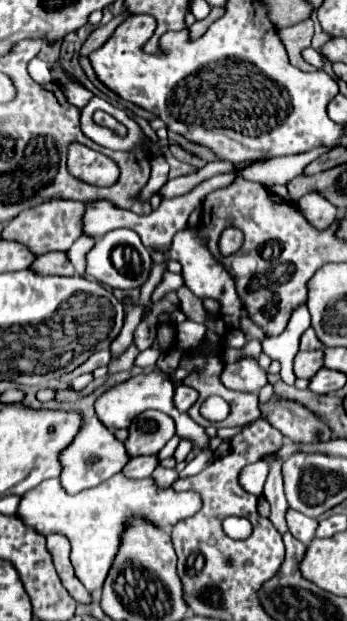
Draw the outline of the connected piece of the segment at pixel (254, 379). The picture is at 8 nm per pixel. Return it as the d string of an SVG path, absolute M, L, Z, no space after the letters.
M242 358L236 364L226 364L220 380L230 390L252 394L258 394L258 390L268 384L266 372L256 364L254 358Z

